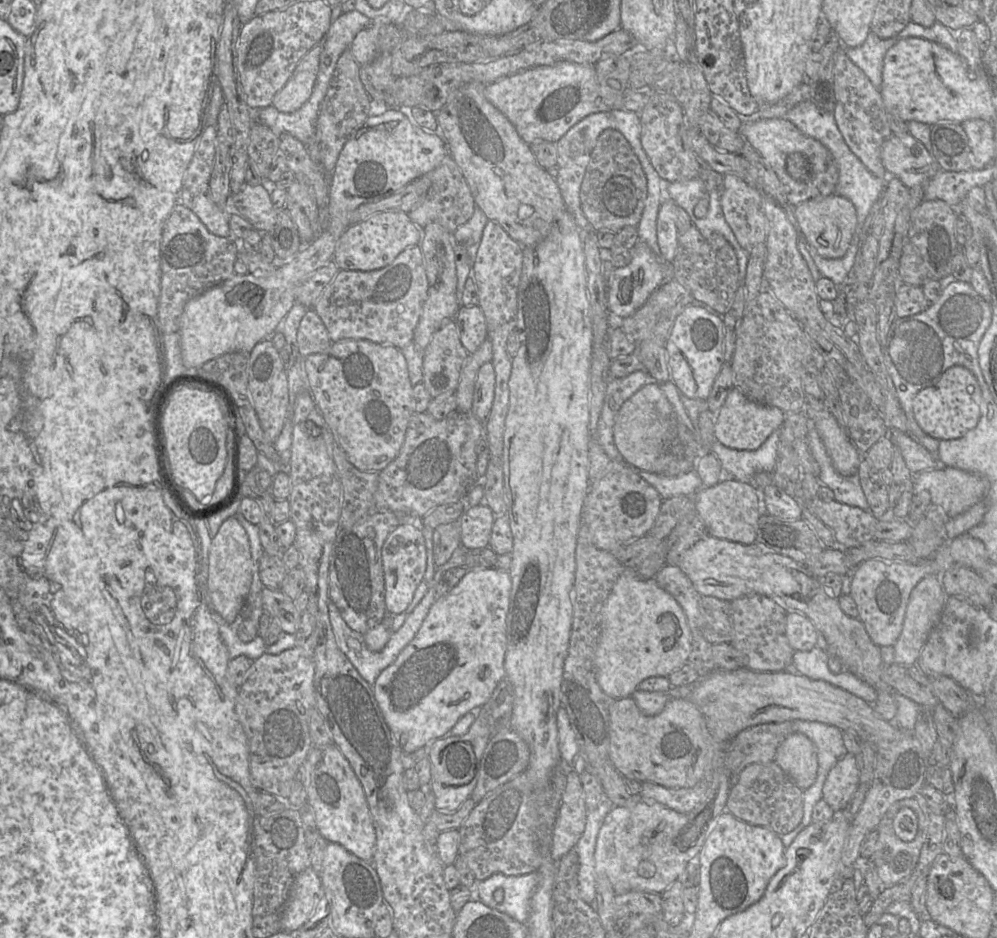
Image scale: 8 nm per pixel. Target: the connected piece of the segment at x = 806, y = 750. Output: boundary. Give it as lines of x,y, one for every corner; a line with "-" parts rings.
804,734
789,735
777,748
774,761
801,790
815,782
817,753
813,742

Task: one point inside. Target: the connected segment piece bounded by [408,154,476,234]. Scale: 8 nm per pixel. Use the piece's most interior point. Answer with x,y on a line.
448,201

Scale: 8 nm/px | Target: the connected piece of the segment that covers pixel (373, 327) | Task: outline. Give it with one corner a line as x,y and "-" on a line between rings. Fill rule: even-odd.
414,245
378,270
339,269
312,309
324,323
332,343
342,339
365,339
402,349
414,339
427,289
424,256
420,245

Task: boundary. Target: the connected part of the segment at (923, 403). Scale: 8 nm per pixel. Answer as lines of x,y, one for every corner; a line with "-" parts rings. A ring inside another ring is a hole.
963,366
948,368
932,386
920,390
913,399
913,415
919,427
938,440
953,440
975,428
981,411
981,389
974,374

